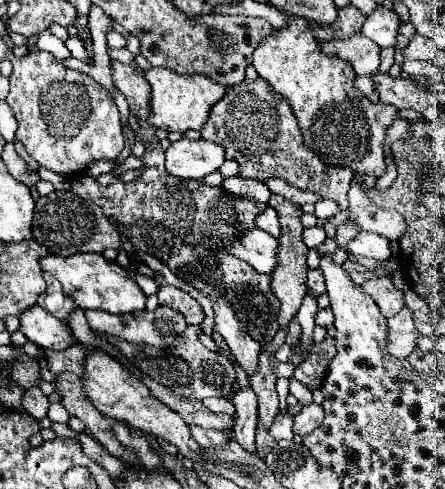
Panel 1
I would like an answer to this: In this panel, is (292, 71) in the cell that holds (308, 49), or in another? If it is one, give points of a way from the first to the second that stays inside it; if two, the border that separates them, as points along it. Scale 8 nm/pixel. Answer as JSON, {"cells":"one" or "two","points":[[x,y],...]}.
{"cells":"one","points":[[298,65]]}

